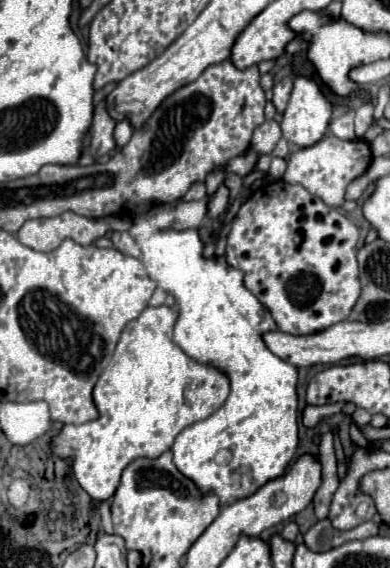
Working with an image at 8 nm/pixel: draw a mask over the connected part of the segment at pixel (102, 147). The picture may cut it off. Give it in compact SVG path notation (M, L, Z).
M102 99L96 107L94 113L94 123L92 123L92 141L90 141L90 153L98 159L106 153L110 153L116 147L114 141L114 125L116 121L108 115L106 111L106 99Z

